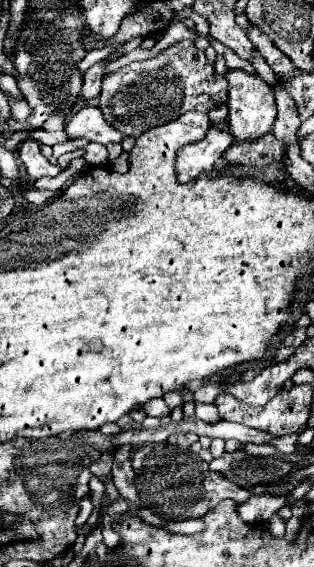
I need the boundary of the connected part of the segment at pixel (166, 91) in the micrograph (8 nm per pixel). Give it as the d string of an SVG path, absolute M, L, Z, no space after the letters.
M192 40L176 42L162 50L158 56L132 62L102 80L102 92L98 106L104 118L122 134L138 138L148 128L168 124L180 118L184 112L198 110L208 114L212 108L222 106L228 100L226 76L216 76L214 64Z

